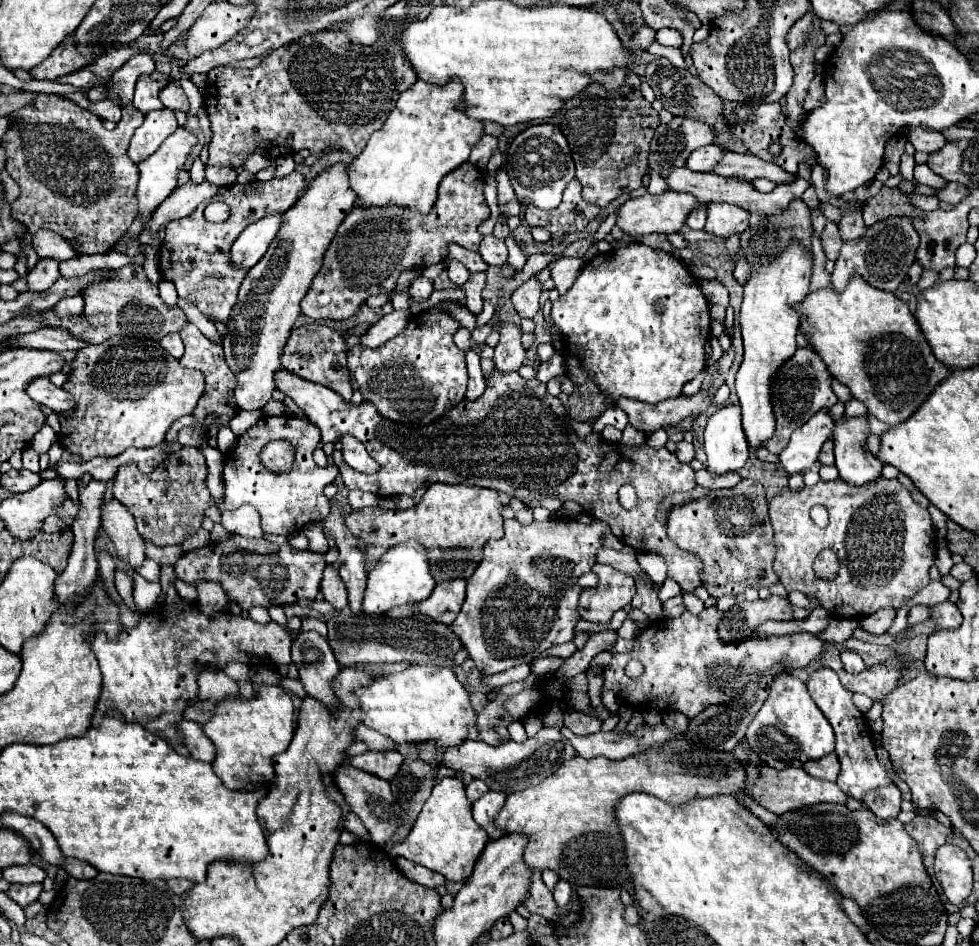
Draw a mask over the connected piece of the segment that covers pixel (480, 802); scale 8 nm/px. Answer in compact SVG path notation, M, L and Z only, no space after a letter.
M486 792L482 798L478 798L472 804L472 816L478 822L478 826L482 826L488 832L490 840L498 840L498 838L504 836L504 832L498 830L492 824L494 816L502 810L504 802L506 802L506 794L502 794L502 792Z

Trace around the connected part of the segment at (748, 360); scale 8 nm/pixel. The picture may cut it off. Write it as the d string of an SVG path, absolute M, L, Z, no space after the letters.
M792 242L784 248L784 252L776 258L772 258L768 264L754 264L750 268L750 278L744 284L744 300L740 310L740 328L744 338L744 360L740 364L740 370L736 374L736 394L740 398L742 406L742 428L748 438L748 444L756 450L762 446L764 440L768 440L774 434L774 414L770 404L770 380L774 372L778 370L780 362L788 360L796 352L796 332L798 332L798 314L792 310L792 304L800 302L808 294L810 278L812 278L814 258L808 248L804 248L800 242Z

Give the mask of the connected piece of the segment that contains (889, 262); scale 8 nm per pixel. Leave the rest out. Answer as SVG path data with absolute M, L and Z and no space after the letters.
M892 216L892 218L880 220L872 226L868 226L860 240L842 244L840 256L838 256L834 272L832 272L832 286L842 292L844 286L848 284L848 278L856 272L870 286L894 292L900 286L900 282L906 278L906 272L912 266L912 262L916 260L918 244L920 244L920 238L908 216Z

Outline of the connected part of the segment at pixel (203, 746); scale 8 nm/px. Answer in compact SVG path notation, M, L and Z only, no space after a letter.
M180 720L176 724L178 732L182 734L184 746L188 748L190 756L202 762L212 762L214 760L214 744L204 736L202 728L198 722L188 722L188 720Z

